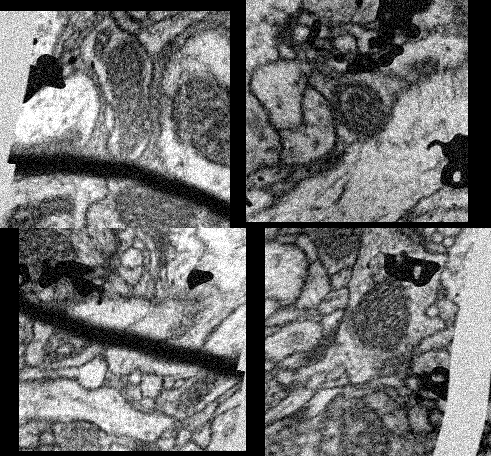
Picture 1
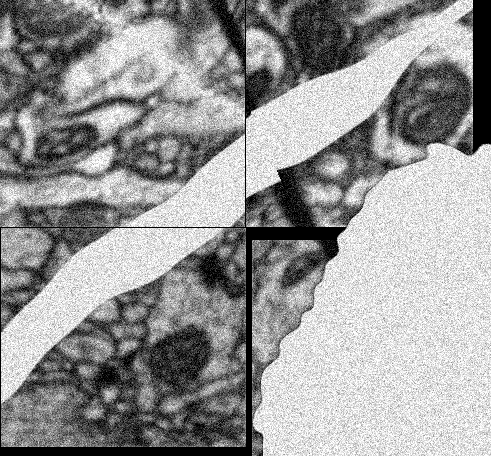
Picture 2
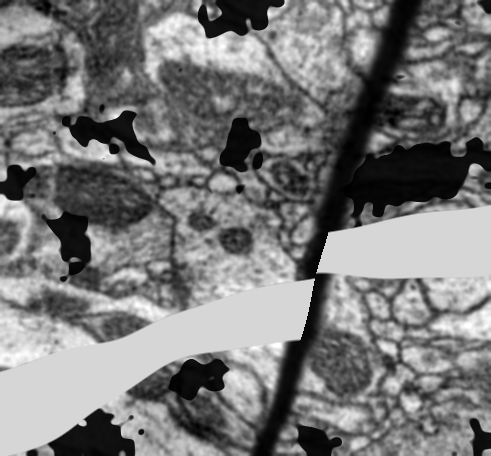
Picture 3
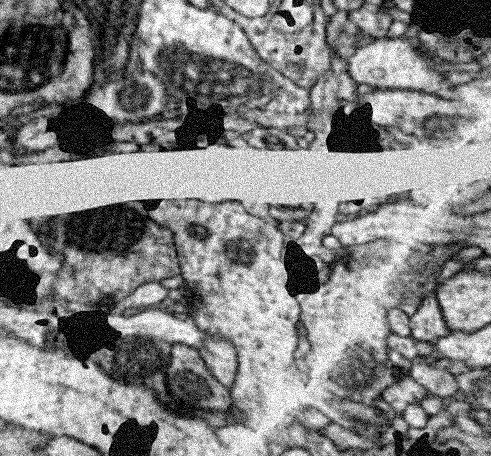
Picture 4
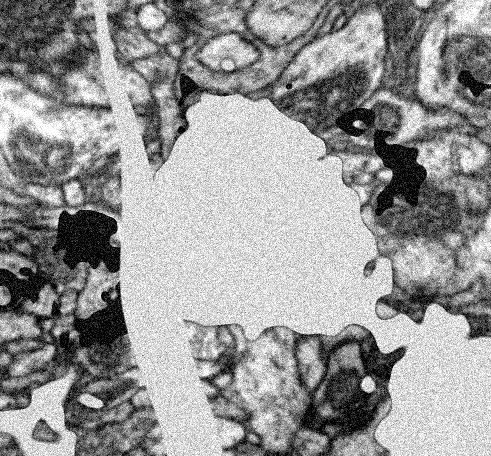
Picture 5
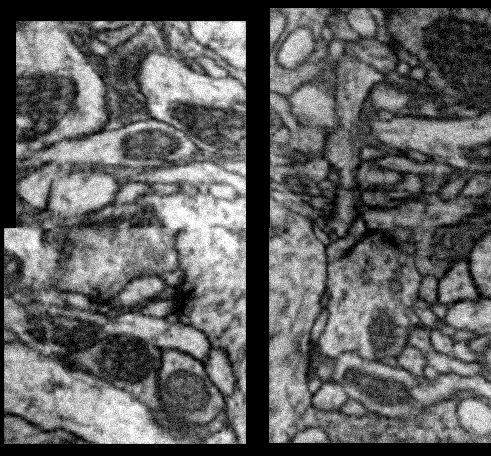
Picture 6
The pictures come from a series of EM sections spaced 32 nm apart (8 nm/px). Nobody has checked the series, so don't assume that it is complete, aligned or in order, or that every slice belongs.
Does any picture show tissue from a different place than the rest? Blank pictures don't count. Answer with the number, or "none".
none

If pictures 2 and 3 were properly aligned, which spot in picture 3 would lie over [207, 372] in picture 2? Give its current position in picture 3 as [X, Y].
[314, 384]

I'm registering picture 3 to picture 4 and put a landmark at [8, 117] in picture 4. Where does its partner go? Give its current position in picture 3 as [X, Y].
[5, 124]

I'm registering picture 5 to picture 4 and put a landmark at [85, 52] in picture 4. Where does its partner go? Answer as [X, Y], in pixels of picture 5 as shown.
[425, 68]

